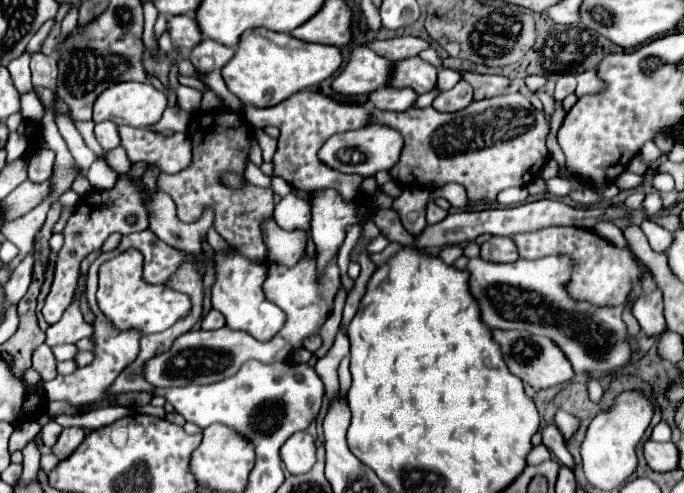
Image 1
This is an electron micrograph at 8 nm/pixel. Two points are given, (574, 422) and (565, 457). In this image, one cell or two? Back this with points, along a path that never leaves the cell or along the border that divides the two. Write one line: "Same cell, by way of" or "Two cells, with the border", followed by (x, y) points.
Two cells, with the border (552, 423), (557, 426), (557, 429), (559, 429), (559, 431), (561, 432), (563, 439), (566, 441), (566, 444)

